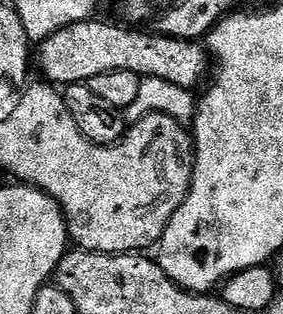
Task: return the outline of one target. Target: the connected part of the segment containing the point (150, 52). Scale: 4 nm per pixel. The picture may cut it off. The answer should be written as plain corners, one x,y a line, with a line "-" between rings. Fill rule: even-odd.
89,20
70,24
58,32
54,32
49,38
43,39
40,46
40,70
45,74
49,83
57,87
74,86
77,84
86,84
94,76
102,76
110,72
132,72
139,76
141,80
146,78
157,78
170,84
174,84
182,90
189,92
195,91
195,86
205,78
210,70
210,58
206,53
205,47
199,41
187,42
177,38
166,38
155,36
151,38
148,34
143,34
140,28
124,28
128,30
119,30
118,27
106,22
96,22

